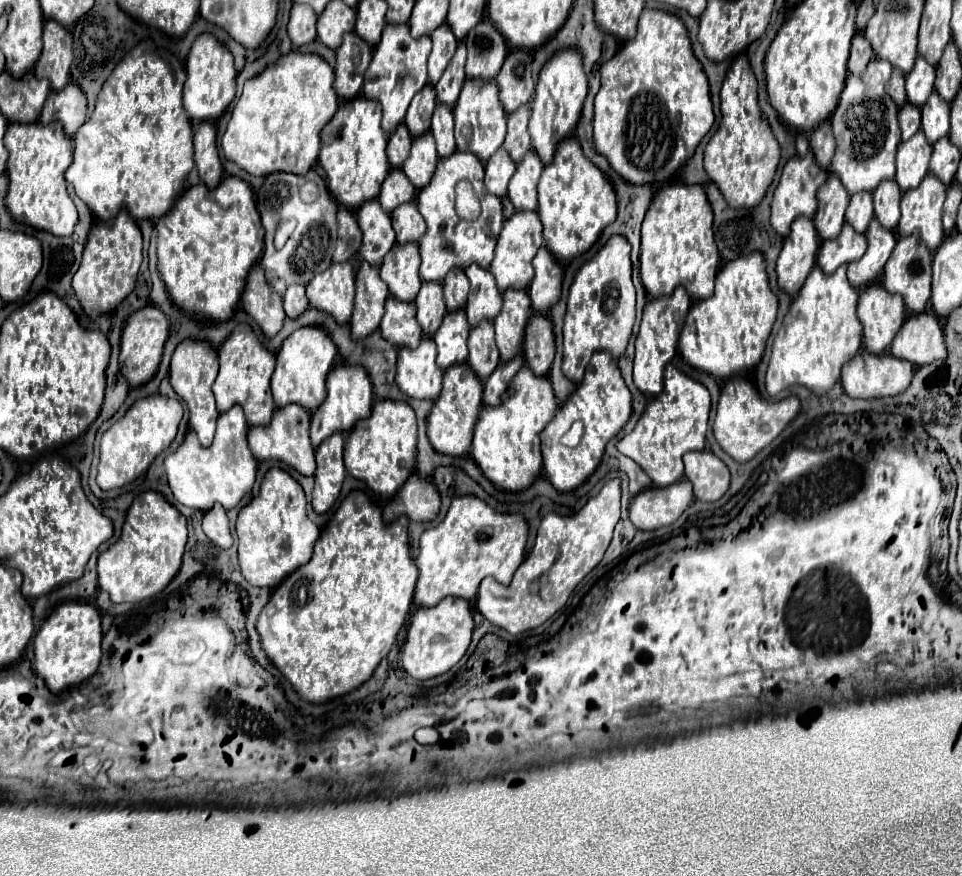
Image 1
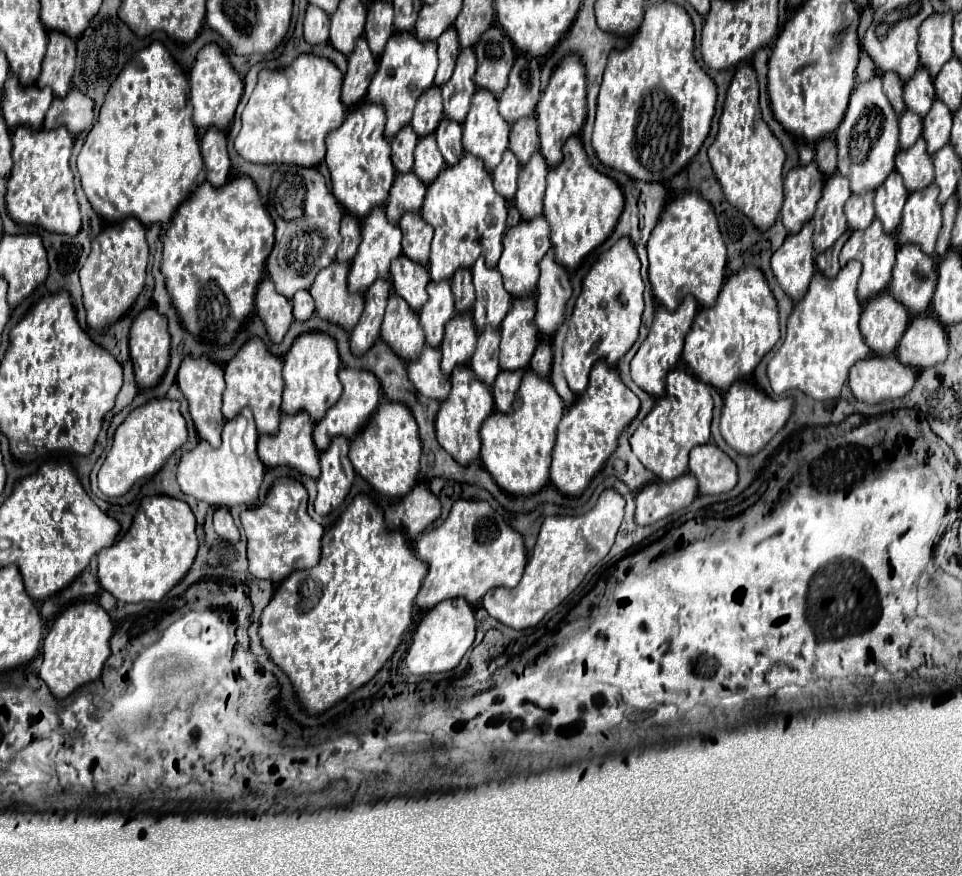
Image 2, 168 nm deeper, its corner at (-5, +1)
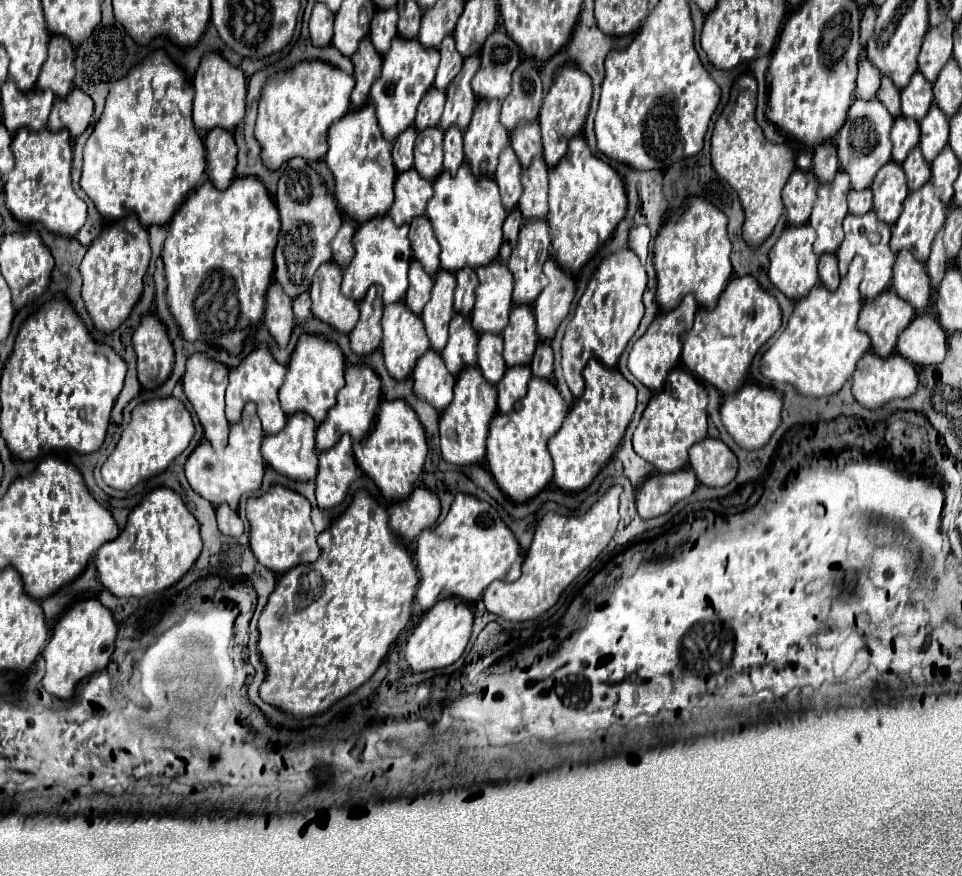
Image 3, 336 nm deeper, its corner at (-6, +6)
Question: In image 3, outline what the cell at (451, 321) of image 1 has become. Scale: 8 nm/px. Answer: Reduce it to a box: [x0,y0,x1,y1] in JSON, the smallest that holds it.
[442,313,478,375]

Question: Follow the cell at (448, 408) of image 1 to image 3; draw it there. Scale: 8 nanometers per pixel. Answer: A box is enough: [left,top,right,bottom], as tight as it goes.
[440,365,496,465]

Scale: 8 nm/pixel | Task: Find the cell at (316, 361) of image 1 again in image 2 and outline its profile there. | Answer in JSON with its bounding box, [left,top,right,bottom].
[283,332,341,422]

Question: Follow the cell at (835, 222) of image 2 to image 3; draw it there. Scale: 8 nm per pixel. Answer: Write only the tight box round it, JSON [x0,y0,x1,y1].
[810,171,850,253]

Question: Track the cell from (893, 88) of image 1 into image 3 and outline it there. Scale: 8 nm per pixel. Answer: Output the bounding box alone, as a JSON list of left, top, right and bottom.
[876,75,902,117]

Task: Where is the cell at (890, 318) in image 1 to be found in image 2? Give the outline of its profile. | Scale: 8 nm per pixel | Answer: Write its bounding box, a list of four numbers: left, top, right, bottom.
[859,292,907,356]

